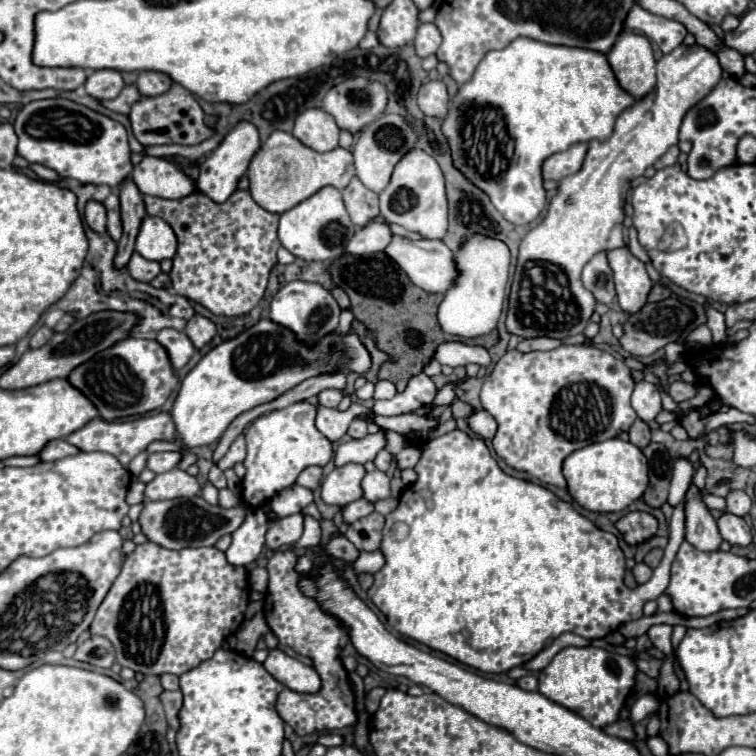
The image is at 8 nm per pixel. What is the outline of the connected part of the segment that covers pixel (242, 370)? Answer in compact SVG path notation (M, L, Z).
M263 318L249 330L211 348L199 364L183 378L171 416L185 446L207 446L221 438L225 428L243 412L273 402L299 382L335 372L355 372L365 376L371 370L371 354L351 328L347 334L333 330L317 344L309 346L289 328Z

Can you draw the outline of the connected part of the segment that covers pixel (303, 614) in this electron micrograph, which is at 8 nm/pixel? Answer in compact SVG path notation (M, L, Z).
M277 550L267 564L269 570L269 588L265 592L265 620L271 632L277 636L281 646L293 648L297 654L313 658L315 670L321 674L323 688L317 694L297 694L284 688L277 698L277 712L299 736L317 734L323 730L341 730L357 722L355 696L347 672L339 660L341 648L349 642L347 628L339 622L337 616L323 610L319 602L311 596L305 596L299 588L301 574L295 570L297 554L293 550Z

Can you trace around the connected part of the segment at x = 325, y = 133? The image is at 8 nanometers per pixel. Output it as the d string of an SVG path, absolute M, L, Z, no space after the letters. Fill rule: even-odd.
M313 108L297 116L293 136L315 152L329 152L337 148L339 126L335 124L335 118L323 108Z

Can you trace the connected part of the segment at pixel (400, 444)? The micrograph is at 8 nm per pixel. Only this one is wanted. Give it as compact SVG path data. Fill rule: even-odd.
M385 430L385 440L387 440L387 452L397 454L405 448L405 438L393 430Z

